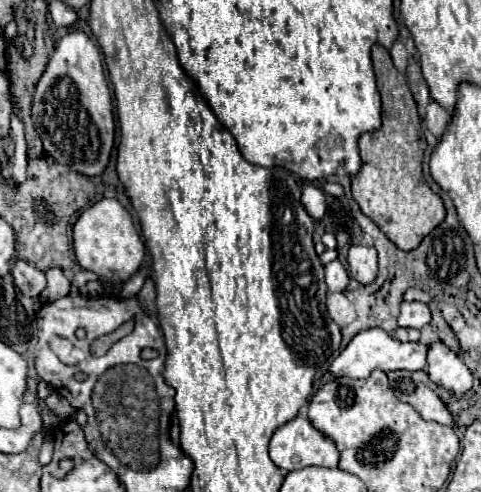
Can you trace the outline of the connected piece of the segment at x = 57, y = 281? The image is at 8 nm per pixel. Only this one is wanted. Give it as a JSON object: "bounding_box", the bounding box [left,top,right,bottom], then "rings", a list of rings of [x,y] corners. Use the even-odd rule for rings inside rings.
{"bounding_box":[41,267,71,301],"rings":[[[57,267],[47,269],[47,271],[45,271],[45,277],[47,277],[47,287],[45,287],[45,291],[41,293],[41,299],[43,299],[43,301],[55,301],[55,299],[59,299],[59,297],[69,295],[71,283],[69,283],[69,279],[63,275],[61,269],[57,269]]]}

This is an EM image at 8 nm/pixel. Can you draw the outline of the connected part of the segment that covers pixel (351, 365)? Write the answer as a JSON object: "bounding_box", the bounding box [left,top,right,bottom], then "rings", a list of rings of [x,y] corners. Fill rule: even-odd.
{"bounding_box":[329,329,427,379],"rings":[[[365,329],[363,333],[357,333],[349,341],[349,345],[341,351],[341,355],[337,359],[333,359],[329,371],[333,377],[353,377],[353,379],[367,379],[375,369],[419,371],[425,367],[425,355],[427,355],[427,345],[401,343],[401,341],[393,339],[391,335],[383,333],[383,329]]]}

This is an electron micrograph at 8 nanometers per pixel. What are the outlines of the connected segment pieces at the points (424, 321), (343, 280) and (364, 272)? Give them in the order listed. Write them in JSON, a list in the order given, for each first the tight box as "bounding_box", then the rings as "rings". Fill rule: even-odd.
[{"bounding_box":[399,301,431,329],"rings":[[[419,301],[401,303],[401,315],[399,315],[401,327],[421,329],[423,325],[429,325],[429,321],[431,321],[431,313],[425,303],[419,303]]]},{"bounding_box":[325,259,349,291],"rings":[[[335,259],[329,265],[325,265],[325,281],[327,281],[327,289],[333,291],[345,291],[345,287],[349,285],[349,275],[343,269],[343,265]]]},{"bounding_box":[349,245,377,285],"rings":[[[353,245],[349,249],[349,273],[361,285],[369,285],[377,277],[377,253],[371,245]]]}]

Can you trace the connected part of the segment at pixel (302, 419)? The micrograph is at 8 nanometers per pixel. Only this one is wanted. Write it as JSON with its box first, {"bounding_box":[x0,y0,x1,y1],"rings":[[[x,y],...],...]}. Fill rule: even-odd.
{"bounding_box":[269,415,339,473],"rings":[[[297,415],[295,419],[287,421],[273,433],[271,443],[269,443],[269,455],[271,455],[271,461],[285,473],[303,469],[309,465],[337,467],[337,463],[339,463],[339,451],[335,447],[335,441],[331,437],[327,437],[323,431],[315,429],[305,415]]]}

